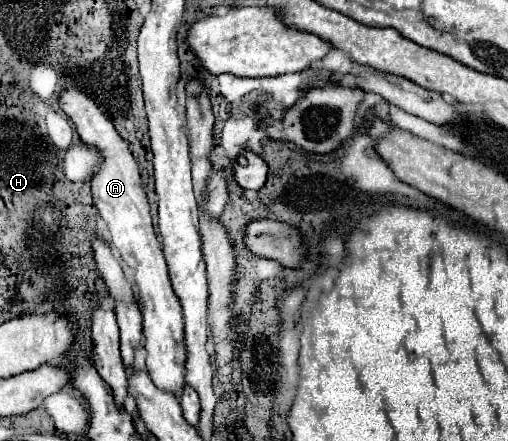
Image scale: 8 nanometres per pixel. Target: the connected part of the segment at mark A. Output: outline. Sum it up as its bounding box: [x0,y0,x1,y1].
[58,86,186,396]

